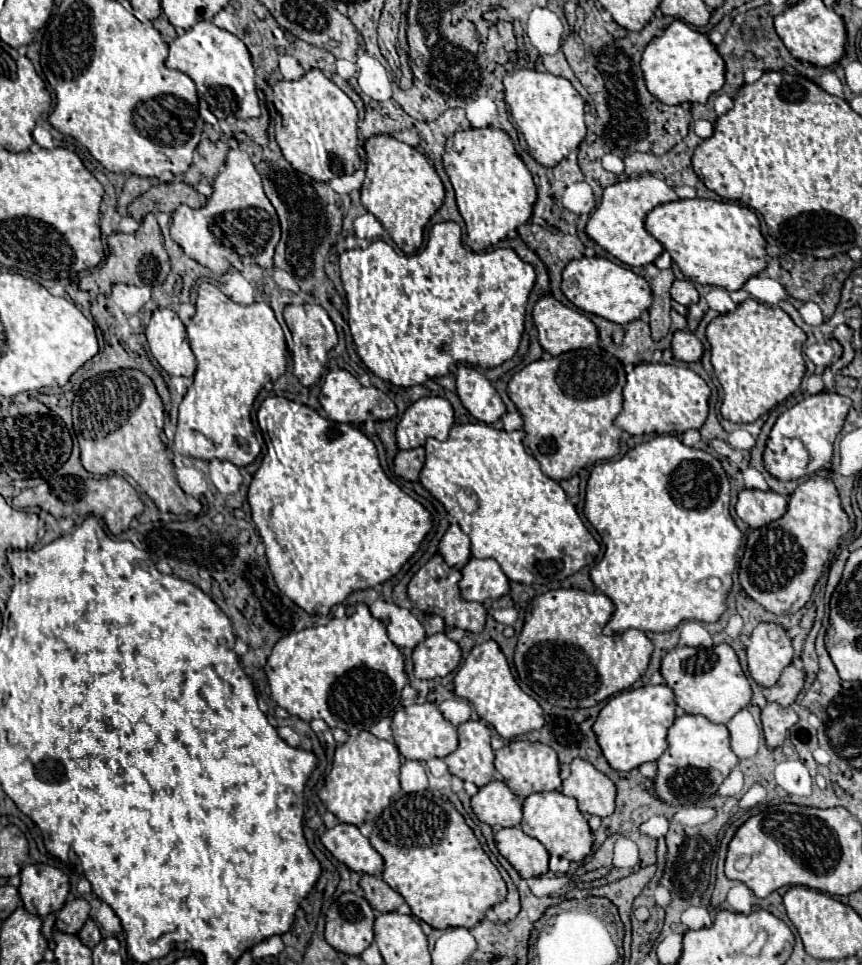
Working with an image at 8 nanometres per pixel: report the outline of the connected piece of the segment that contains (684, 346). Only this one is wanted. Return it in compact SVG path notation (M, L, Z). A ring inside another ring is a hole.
M676 332L672 338L672 352L674 358L680 362L700 362L702 354L704 354L704 346L702 342L692 334L692 332Z

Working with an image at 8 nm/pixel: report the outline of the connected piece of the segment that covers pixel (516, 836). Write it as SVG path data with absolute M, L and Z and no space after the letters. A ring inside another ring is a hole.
M520 826L500 828L494 834L498 852L512 864L522 878L542 876L548 872L548 852L536 840L520 830Z

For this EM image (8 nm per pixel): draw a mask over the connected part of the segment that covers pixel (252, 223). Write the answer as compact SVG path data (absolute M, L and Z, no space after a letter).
M228 152L226 170L216 176L214 192L208 198L206 206L194 210L182 204L176 208L176 212L172 214L170 236L192 260L210 268L218 276L222 276L240 256L252 256L254 262L262 268L274 266L272 256L280 240L280 224L274 206L262 190L262 178L246 152Z

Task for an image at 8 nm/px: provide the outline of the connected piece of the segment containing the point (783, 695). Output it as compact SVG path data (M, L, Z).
M790 664L788 668L784 668L780 680L772 688L768 688L766 700L776 702L780 706L790 706L794 704L798 692L802 690L802 684L804 684L804 672Z

